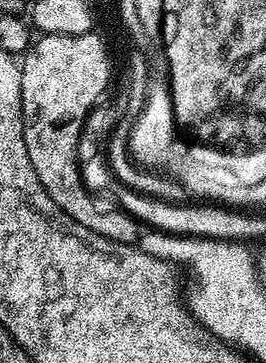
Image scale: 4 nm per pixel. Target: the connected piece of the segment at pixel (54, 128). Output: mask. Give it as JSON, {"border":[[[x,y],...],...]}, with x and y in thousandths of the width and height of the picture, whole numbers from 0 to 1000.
{"border":[[[365,91],[301,99],[226,99],[177,94],[147,102],[98,140],[75,171],[75,264],[83,267],[83,339],[90,342],[90,397],[105,408],[105,441],[120,463],[135,463],[135,485],[150,485],[150,507],[165,507],[165,529],[195,540],[195,551],[286,617],[316,617],[346,639],[421,661],[436,672],[500,678],[523,664],[526,614],[492,590],[455,573],[410,579],[365,556],[372,548],[327,523],[308,496],[308,457],[293,441],[293,388],[312,388],[312,347],[338,306],[365,292],[414,226],[414,149],[398,127],[365,105]]]}

